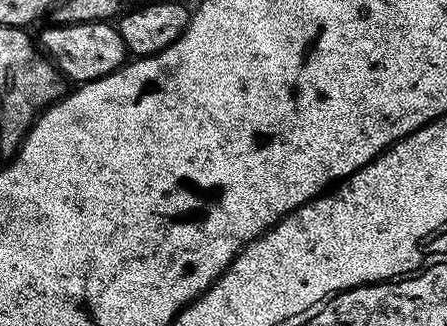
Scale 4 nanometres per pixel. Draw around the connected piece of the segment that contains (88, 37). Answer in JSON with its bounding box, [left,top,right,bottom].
[38,21,126,84]

